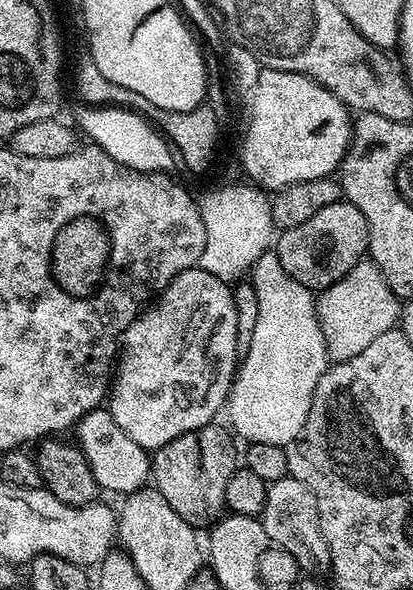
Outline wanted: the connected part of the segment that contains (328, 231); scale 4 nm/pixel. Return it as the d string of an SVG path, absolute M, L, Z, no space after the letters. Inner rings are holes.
M341 199L321 207L301 227L282 230L273 245L273 252L281 259L281 267L306 289L322 291L337 283L368 252L367 220L353 202Z

